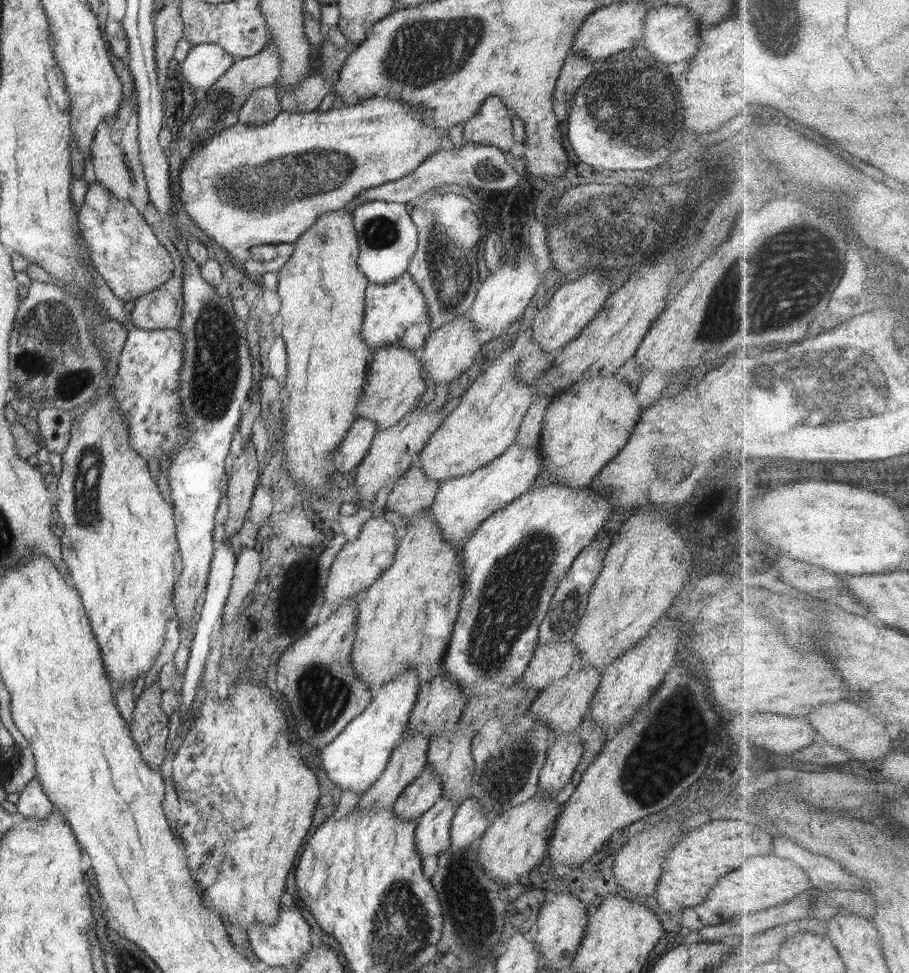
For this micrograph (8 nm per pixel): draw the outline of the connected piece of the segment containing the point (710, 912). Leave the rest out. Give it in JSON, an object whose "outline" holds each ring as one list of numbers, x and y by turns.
{"outline":[[770,854,764,858,756,858,750,864,750,868,748,864,742,864,742,868,736,868,734,872,722,876,722,880,710,890,708,898,702,904,694,906,694,910,704,924,722,924,736,914,752,914,758,910,766,910,766,908,790,902,798,894,811,889,813,886,810,876,806,876,806,872,796,862]]}

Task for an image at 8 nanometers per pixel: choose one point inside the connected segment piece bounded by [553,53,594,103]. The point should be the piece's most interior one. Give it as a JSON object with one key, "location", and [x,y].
{"location":[575,70]}

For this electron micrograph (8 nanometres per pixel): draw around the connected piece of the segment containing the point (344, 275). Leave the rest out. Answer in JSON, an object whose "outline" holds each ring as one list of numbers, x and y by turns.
{"outline":[[334,210,334,212,324,212,318,216,318,220,314,222,311,228,308,228,307,232,304,232,300,239,294,243,293,254,285,260,285,264,280,268,279,284,277,293,281,300,281,309,279,310,278,332,281,334,283,340,286,343,287,350,287,368,288,376,286,378,286,390,288,391,288,410,286,410,286,418,284,417,284,454,286,454,286,462,288,462,288,470,290,470,290,476,294,480,298,480,300,486,306,486,310,490,314,490,318,496,326,496,328,491,326,490,326,484,330,484,330,476,334,472,329,470,328,462,332,458,332,452,338,450,340,442,344,440,344,436,348,434,348,430,356,418,356,404,362,396,364,385,368,383,368,366,372,362,372,356,374,349,368,347,368,343,362,339,362,322,364,322,364,306,365,306,365,290,368,286,369,280,364,276,364,273,358,268,357,258,359,254,358,238,355,236,354,220,352,213,348,210]]}

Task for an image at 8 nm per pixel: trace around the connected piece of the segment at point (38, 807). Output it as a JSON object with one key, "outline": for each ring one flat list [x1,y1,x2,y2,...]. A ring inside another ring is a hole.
{"outline":[[37,777,33,778,19,793,19,800,15,805,18,814,30,820,44,820,54,812,55,808,55,804,52,804,48,798]]}

